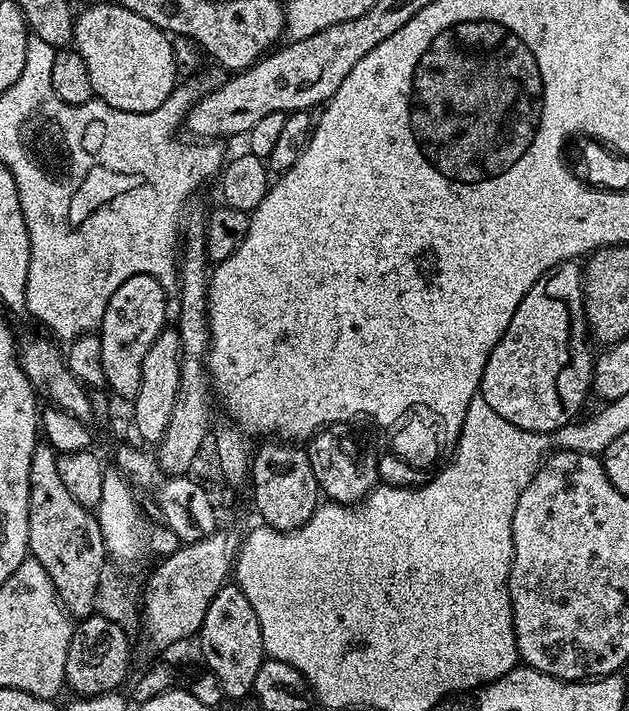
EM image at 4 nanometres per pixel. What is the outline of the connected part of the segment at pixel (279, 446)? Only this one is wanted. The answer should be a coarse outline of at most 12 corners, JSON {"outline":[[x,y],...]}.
{"outline":[[264,442],[250,460],[256,512],[275,532],[315,514],[307,451]]}

